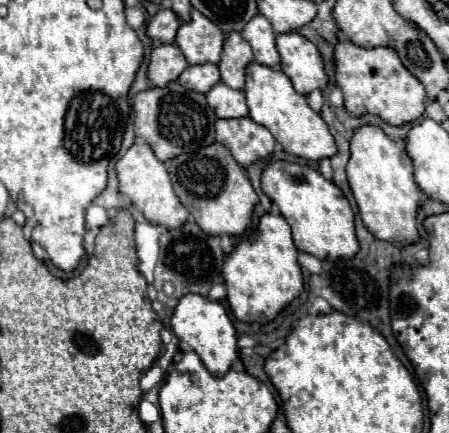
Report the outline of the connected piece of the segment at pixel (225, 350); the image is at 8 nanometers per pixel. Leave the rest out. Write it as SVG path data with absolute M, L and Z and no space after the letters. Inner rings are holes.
M199 294L181 296L171 316L171 328L181 342L185 342L191 350L197 352L197 356L201 358L205 368L213 372L213 376L223 376L239 356L237 334L221 302L209 300Z

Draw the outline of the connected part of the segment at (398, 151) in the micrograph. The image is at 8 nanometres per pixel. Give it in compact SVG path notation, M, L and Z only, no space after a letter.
M373 124L355 128L349 146L351 158L345 170L365 228L379 240L395 240L397 246L415 242L417 206L421 202L421 192L413 180L413 164L407 152Z

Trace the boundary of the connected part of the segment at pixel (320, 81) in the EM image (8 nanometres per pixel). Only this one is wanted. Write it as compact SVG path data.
M299 32L277 34L277 52L281 56L279 68L289 76L293 88L299 94L309 94L311 90L323 90L329 82L323 60L313 42L309 42Z

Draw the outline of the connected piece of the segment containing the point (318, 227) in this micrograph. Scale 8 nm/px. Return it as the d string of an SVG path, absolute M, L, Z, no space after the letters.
M271 160L261 172L261 188L271 202L279 206L283 218L291 226L293 242L301 252L313 254L321 260L353 258L357 254L359 246L355 238L353 210L343 192L315 168L285 160Z

